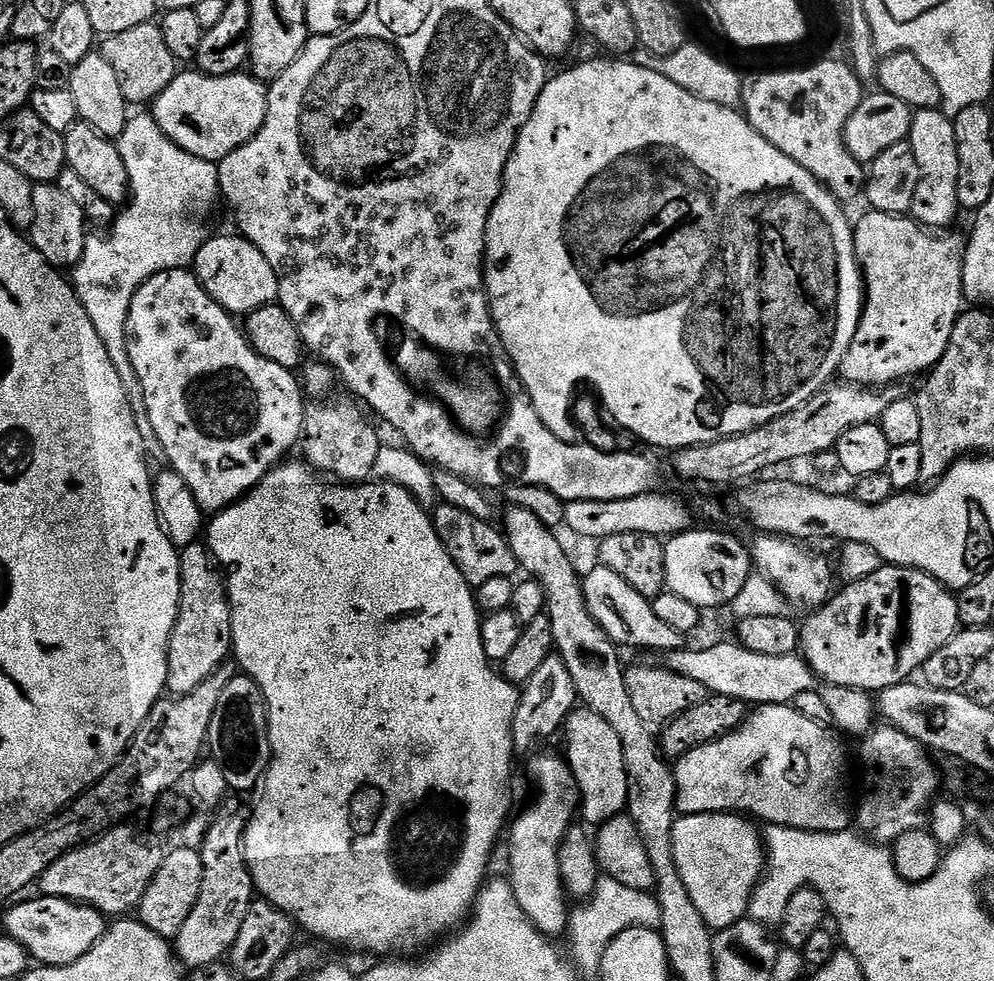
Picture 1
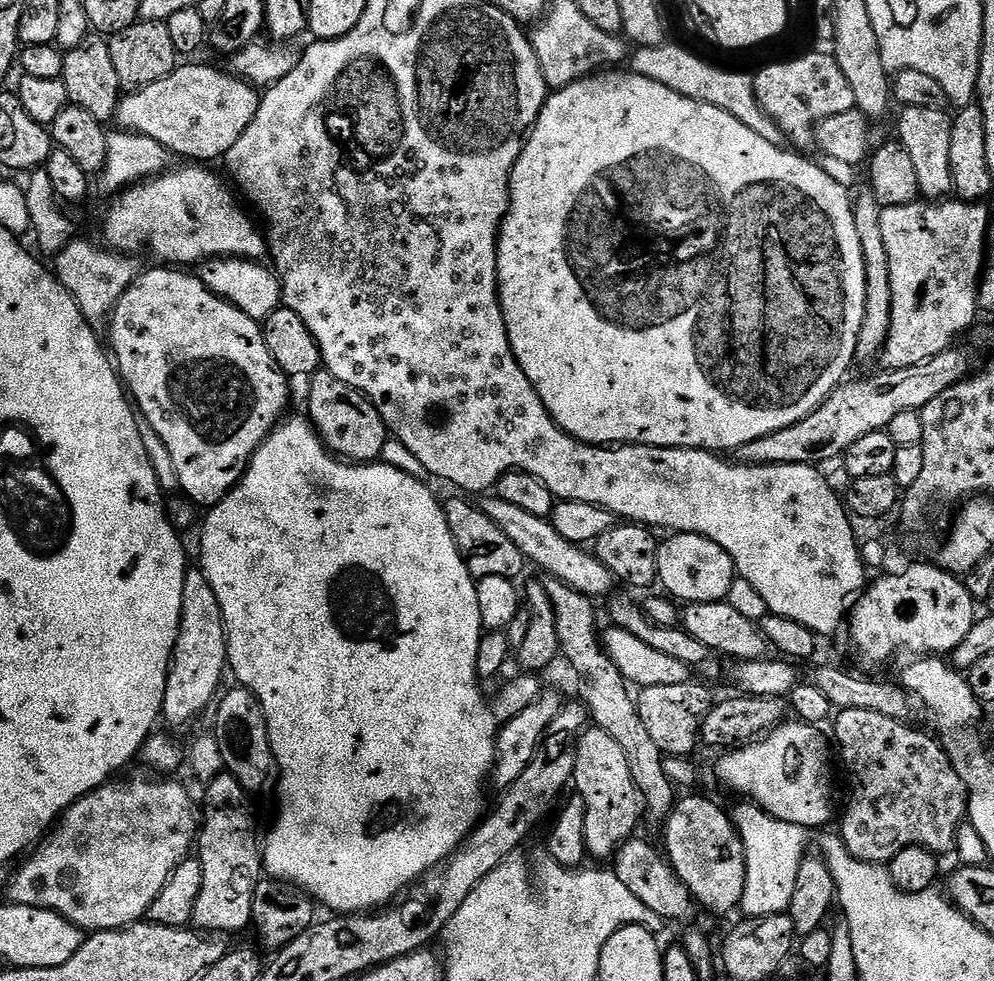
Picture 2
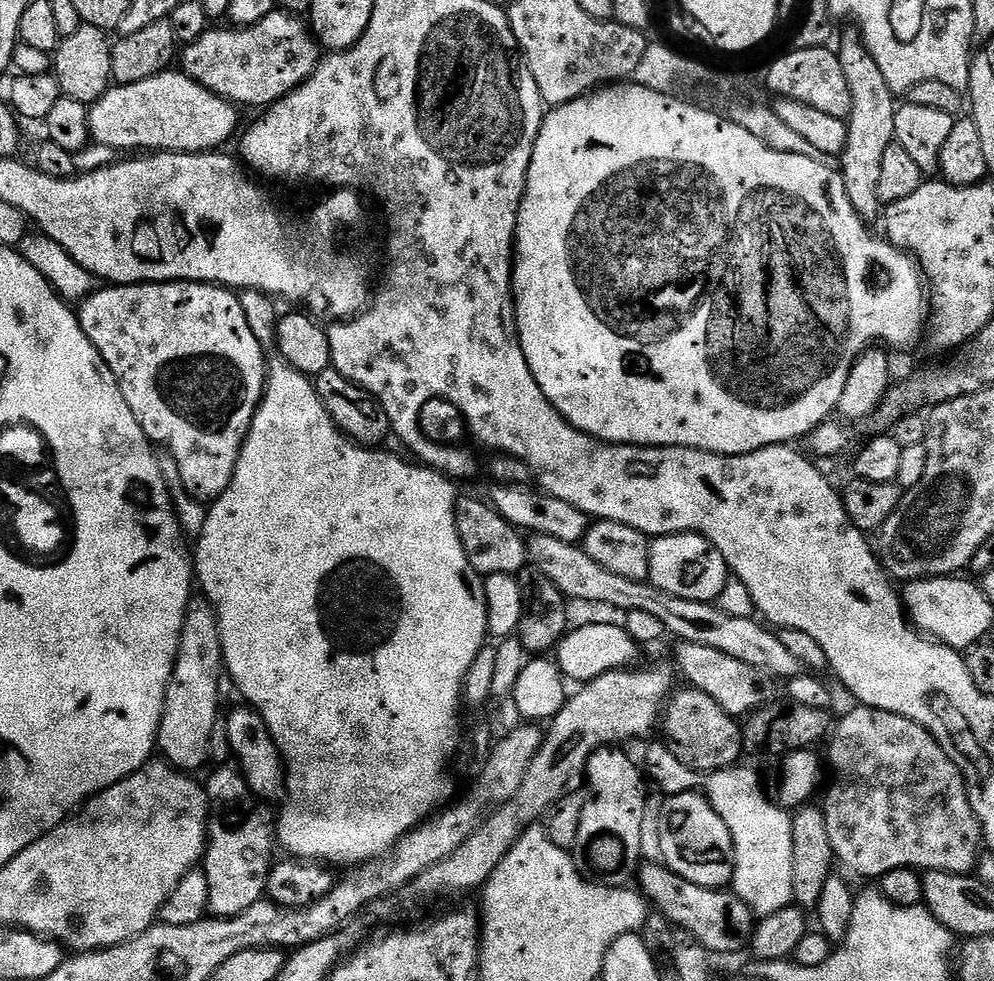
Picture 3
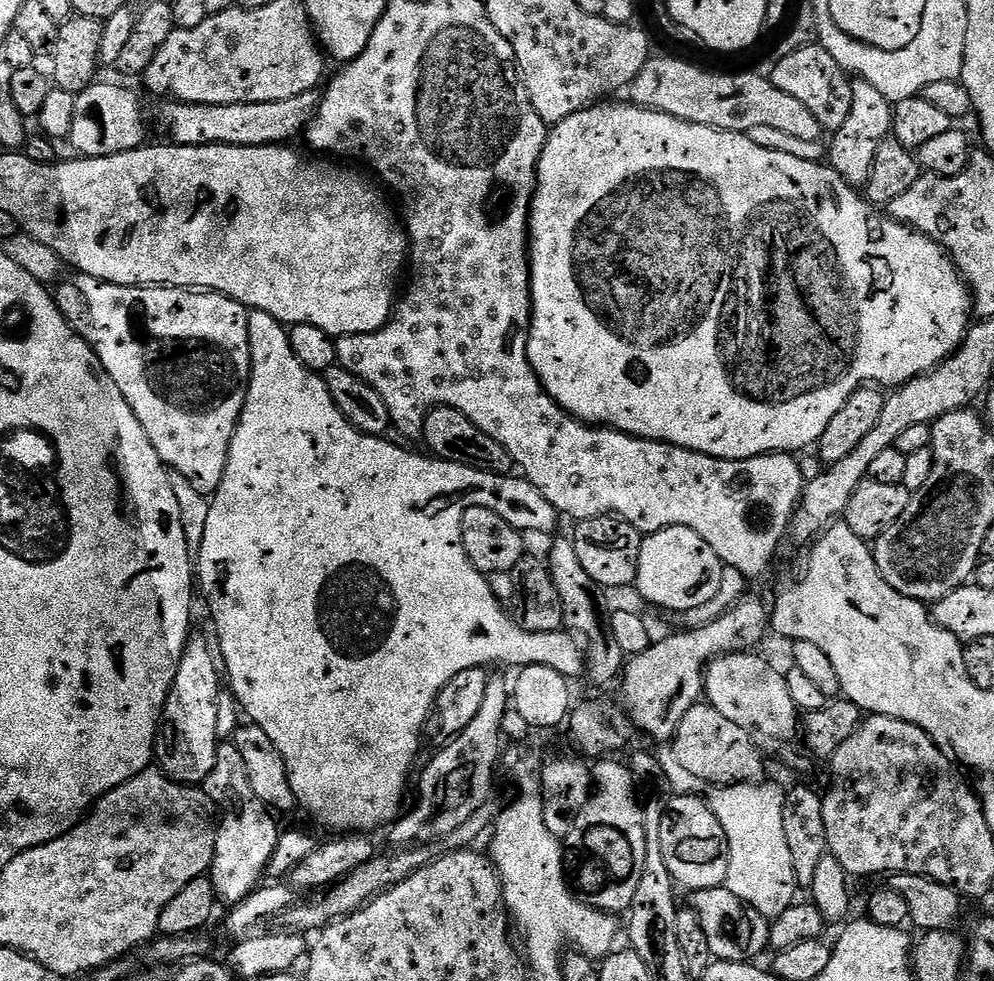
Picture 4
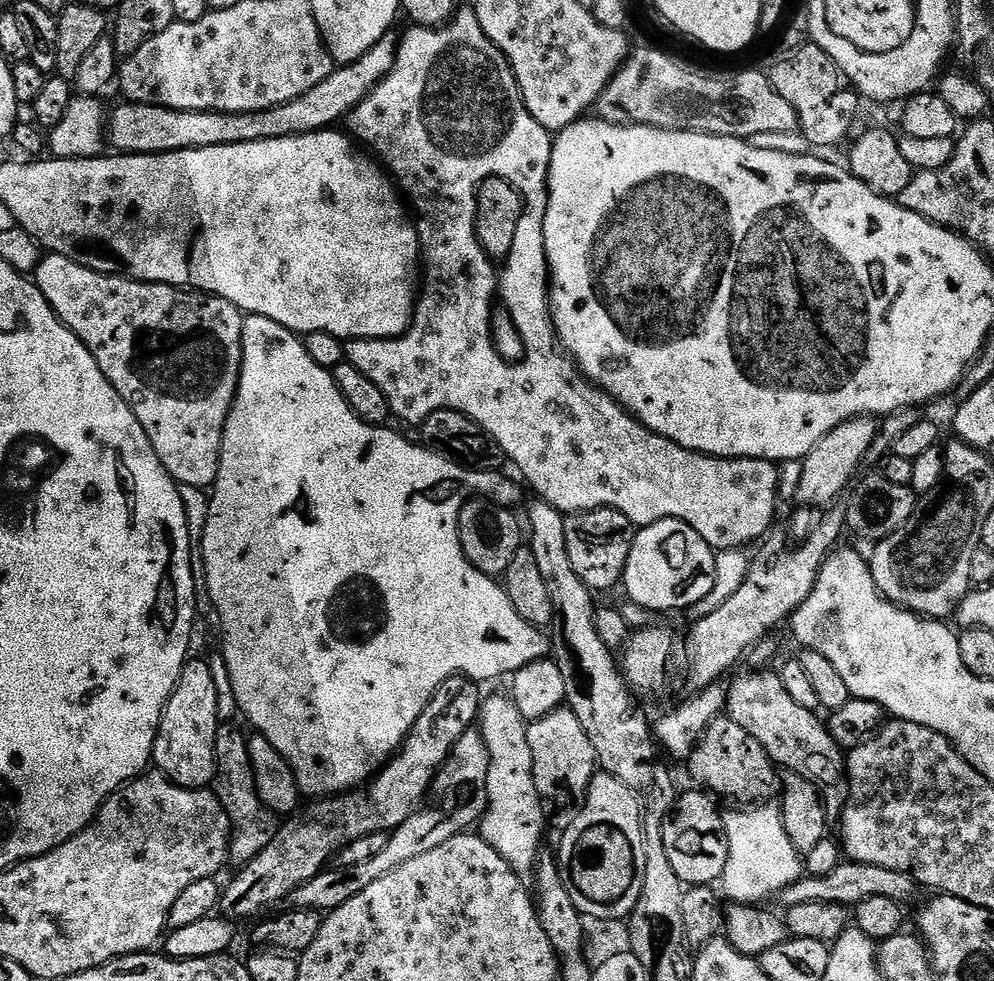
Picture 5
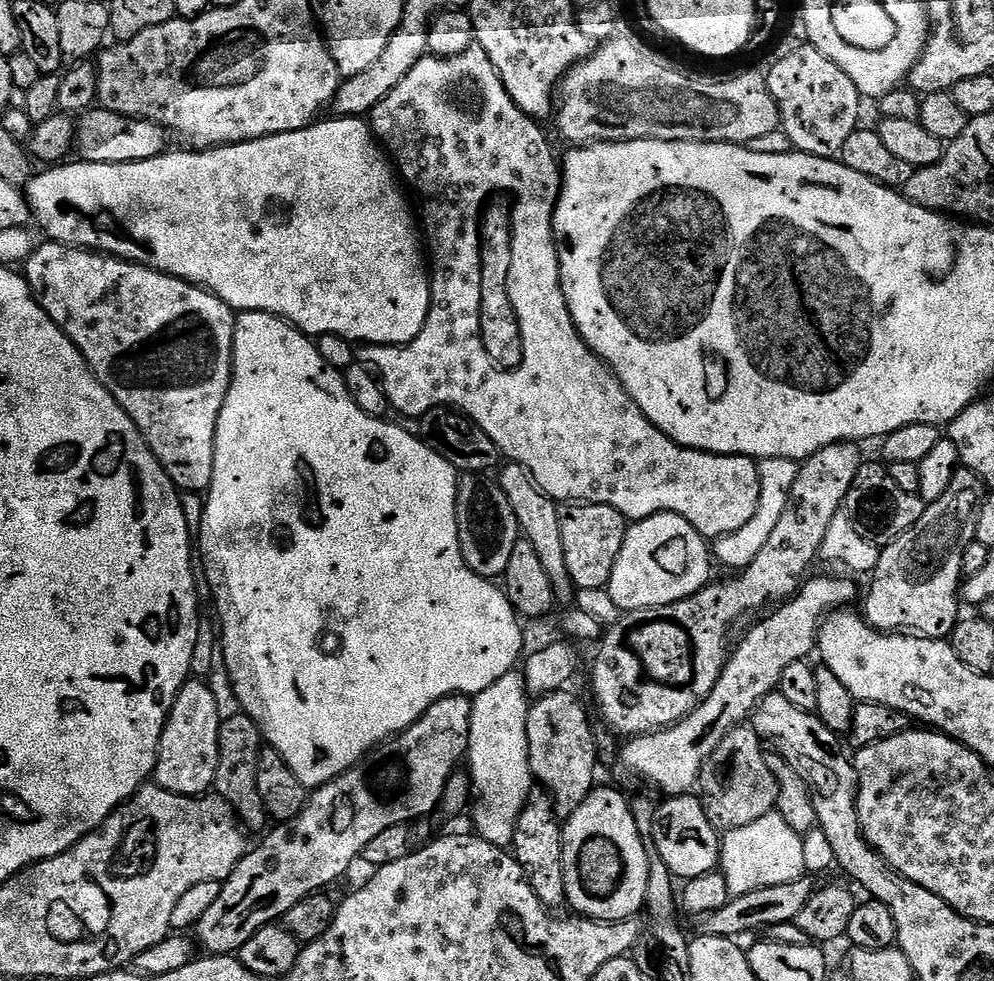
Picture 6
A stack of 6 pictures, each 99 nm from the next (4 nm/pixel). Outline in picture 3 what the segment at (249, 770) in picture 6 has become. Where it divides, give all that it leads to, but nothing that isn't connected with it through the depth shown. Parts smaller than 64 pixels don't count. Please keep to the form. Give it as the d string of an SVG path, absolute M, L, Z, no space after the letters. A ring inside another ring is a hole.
M220 766L216 773L209 778L208 784L206 780L206 791L210 801L210 815L208 818L208 842L204 849L204 859L202 867L206 874L206 882L210 882L210 902L208 903L209 913L213 917L217 916L237 916L242 914L242 910L250 910L250 906L254 906L254 902L258 902L265 895L268 887L268 871L271 870L274 863L274 855L272 856L272 844L274 848L274 816L267 812L265 805L258 797L253 796L248 784L244 781L244 773L240 771L239 767L231 766L232 768L224 768L228 766Z

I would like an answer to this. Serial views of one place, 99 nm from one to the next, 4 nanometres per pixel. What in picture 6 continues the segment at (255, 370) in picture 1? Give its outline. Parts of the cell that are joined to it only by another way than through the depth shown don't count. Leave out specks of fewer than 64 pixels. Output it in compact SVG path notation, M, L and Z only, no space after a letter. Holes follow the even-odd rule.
M44 242L44 245L33 247L30 258L22 265L22 275L32 287L32 295L46 310L49 318L63 330L74 342L74 346L88 362L88 367L102 383L108 387L110 394L130 414L130 418L138 426L138 430L146 438L152 453L166 470L181 493L207 493L210 482L214 478L214 442L218 418L222 414L222 406L226 402L226 394L232 385L232 343L236 333L237 313L226 302L219 300L214 293L208 292L198 284L189 284L177 276L168 276L164 272L155 272L141 264L133 264L131 260L120 260L117 256L105 256L87 248L71 248L68 244Z

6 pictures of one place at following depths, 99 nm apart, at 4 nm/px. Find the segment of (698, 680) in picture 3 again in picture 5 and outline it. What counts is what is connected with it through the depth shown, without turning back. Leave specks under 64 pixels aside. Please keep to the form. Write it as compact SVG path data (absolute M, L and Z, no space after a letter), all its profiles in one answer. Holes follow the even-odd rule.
M752 670L744 672L726 688L726 715L729 720L738 722L762 750L781 769L802 774L802 778L817 786L832 784L846 772L846 756L834 742L827 723L819 720L816 712L798 706L786 686L782 686L779 671Z

